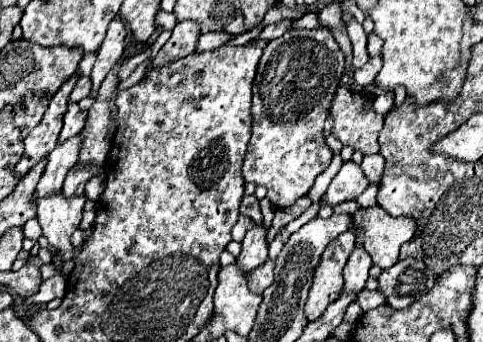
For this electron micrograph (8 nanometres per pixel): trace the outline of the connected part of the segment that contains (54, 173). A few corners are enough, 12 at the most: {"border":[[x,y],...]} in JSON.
{"border":[[80,135],[48,155],[36,199],[62,189],[76,165]]}

